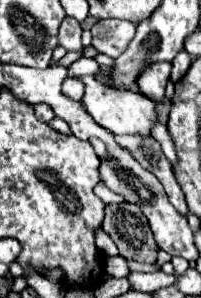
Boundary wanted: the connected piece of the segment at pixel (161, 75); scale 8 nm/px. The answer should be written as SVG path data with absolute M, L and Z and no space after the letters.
M154 64L154 68L146 68L146 72L142 72L142 78L138 80L140 92L144 96L150 96L152 100L160 102L166 94L170 70L172 70L172 64Z

